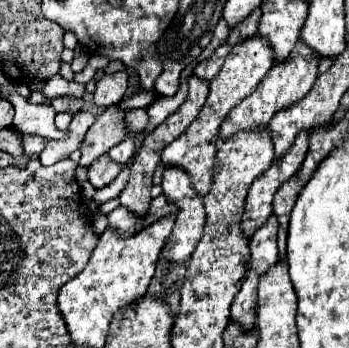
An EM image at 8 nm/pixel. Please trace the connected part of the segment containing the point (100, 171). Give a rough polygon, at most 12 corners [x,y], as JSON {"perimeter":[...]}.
{"perimeter":[[108,155],[88,167],[88,181],[102,189],[112,183],[122,165]]}

